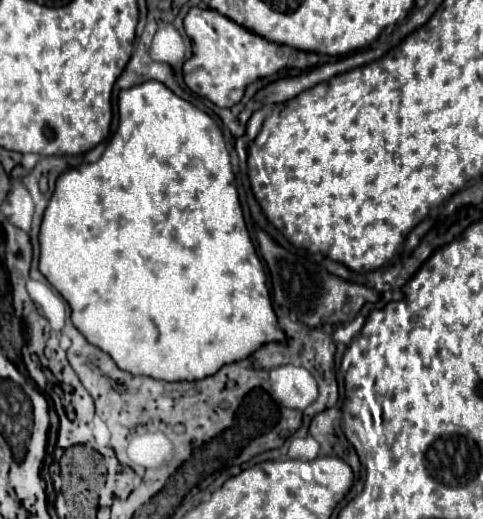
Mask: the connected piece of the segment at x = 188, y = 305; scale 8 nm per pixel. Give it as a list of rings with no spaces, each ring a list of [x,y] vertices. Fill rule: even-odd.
[[[145,81],[141,85],[121,91],[119,93],[119,129],[113,135],[113,141],[109,141],[101,159],[89,165],[83,163],[71,169],[69,173],[63,173],[57,179],[55,193],[49,199],[49,205],[45,209],[45,217],[39,233],[39,243],[41,243],[39,271],[71,305],[73,325],[83,333],[83,337],[91,345],[111,355],[111,359],[117,363],[119,369],[133,375],[161,379],[167,383],[199,381],[209,375],[215,375],[223,365],[247,359],[265,343],[287,341],[285,333],[277,323],[277,317],[271,305],[271,295],[267,289],[267,275],[251,243],[233,179],[235,177],[231,169],[229,151],[219,125],[207,113],[183,101],[159,81]]]

